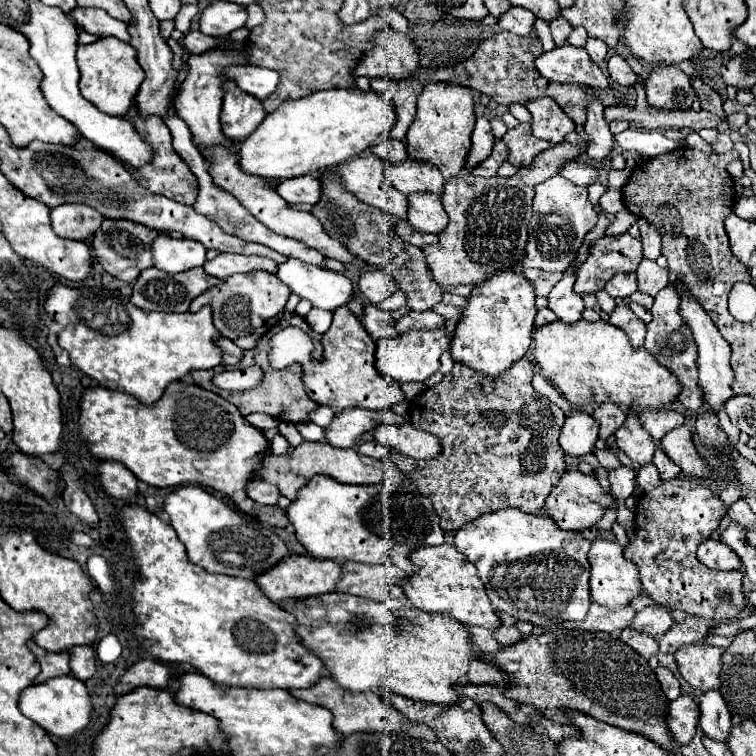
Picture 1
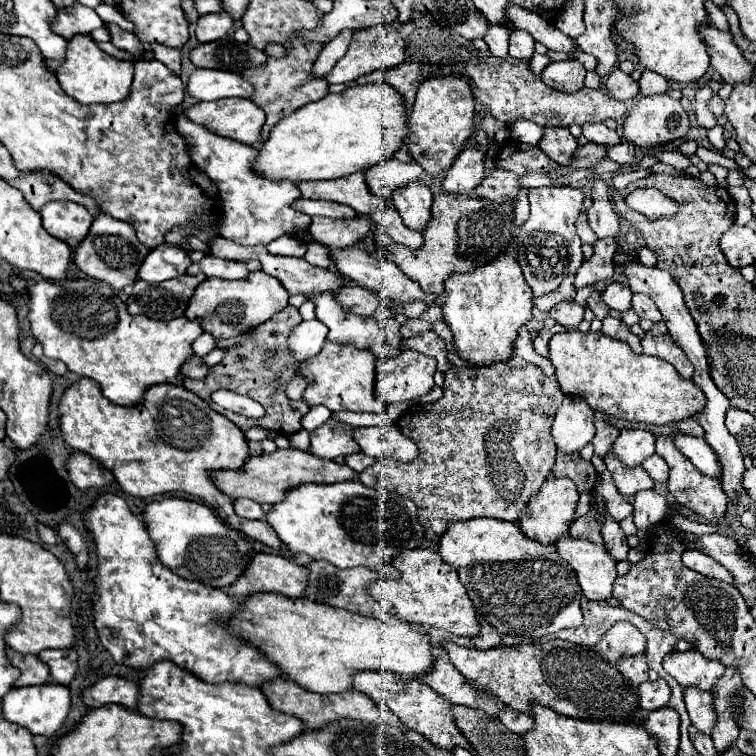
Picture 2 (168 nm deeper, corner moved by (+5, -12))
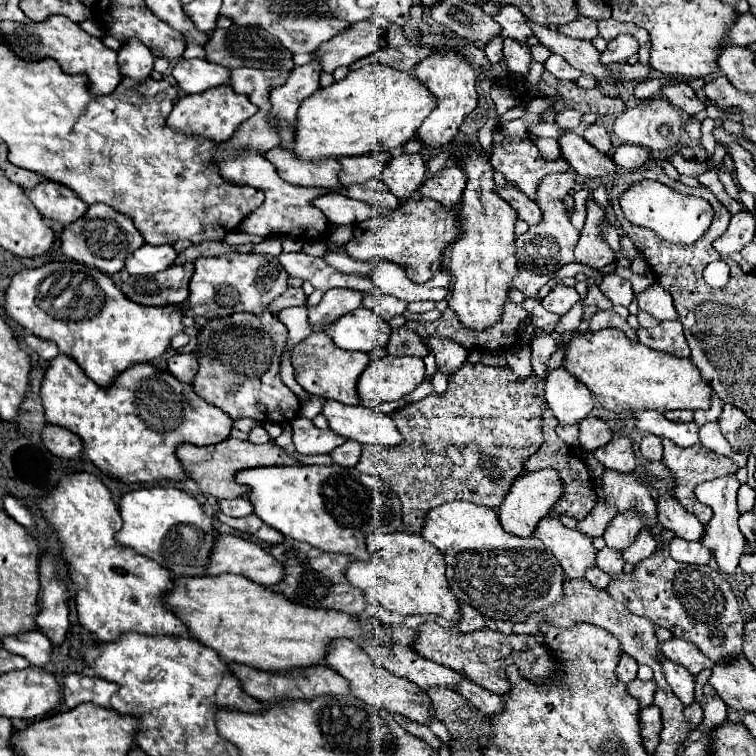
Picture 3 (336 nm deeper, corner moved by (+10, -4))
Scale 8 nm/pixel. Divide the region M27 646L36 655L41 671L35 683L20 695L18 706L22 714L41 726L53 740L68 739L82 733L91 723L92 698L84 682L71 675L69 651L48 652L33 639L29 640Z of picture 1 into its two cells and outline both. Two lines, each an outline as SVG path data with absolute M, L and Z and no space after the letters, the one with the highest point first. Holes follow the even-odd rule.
M33 639L27 643L28 648L36 655L40 663L40 674L35 679L35 683L42 683L51 678L71 675L70 653L67 652L48 652L38 646Z
M73 675L32 683L20 695L18 706L26 718L41 726L53 740L72 738L91 723L92 698L84 682Z

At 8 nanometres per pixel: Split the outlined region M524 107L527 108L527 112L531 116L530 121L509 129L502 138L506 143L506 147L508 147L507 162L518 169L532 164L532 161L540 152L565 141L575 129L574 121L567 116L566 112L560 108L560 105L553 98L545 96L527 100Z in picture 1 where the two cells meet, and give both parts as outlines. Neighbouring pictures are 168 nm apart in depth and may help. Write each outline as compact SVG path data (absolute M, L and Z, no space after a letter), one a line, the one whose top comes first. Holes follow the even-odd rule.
M548 96L527 100L524 103L531 118L529 121L532 135L555 145L565 141L574 131L575 123Z
M529 122L518 124L518 126L509 129L503 137L502 140L508 147L507 162L518 169L532 164L540 152L548 150L553 145L547 140L533 136Z

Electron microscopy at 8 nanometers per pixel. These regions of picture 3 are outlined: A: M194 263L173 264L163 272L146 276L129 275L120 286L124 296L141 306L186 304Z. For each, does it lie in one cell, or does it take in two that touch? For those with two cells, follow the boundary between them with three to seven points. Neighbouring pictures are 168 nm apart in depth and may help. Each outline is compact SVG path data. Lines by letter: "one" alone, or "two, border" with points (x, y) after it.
A: one

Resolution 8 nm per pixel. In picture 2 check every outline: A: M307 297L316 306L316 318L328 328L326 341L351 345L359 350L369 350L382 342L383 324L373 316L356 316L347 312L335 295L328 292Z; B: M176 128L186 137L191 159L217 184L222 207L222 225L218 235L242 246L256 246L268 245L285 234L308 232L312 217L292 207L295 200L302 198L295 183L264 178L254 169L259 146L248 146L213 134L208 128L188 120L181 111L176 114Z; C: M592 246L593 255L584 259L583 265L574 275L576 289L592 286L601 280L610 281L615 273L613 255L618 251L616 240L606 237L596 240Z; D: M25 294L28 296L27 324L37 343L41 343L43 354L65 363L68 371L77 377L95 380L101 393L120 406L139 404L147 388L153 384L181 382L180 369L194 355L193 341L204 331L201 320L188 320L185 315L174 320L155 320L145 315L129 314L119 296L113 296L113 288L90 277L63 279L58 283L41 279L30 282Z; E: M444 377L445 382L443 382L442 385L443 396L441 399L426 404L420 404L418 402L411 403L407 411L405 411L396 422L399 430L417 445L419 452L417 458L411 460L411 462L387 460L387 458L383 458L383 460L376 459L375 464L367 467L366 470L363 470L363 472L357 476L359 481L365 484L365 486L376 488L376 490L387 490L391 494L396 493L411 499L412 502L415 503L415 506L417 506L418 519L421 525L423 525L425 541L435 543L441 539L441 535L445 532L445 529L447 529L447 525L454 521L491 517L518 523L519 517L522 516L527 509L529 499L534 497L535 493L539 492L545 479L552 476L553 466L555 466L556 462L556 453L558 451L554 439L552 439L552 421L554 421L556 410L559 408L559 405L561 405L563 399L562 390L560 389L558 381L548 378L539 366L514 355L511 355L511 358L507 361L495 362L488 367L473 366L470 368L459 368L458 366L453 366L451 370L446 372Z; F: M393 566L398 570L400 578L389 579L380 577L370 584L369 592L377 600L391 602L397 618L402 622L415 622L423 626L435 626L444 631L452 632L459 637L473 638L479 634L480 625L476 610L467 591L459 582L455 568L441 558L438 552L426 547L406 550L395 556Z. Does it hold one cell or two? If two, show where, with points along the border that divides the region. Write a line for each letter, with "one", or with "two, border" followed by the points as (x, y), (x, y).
A: one
B: one
C: one
D: one
E: one
F: one

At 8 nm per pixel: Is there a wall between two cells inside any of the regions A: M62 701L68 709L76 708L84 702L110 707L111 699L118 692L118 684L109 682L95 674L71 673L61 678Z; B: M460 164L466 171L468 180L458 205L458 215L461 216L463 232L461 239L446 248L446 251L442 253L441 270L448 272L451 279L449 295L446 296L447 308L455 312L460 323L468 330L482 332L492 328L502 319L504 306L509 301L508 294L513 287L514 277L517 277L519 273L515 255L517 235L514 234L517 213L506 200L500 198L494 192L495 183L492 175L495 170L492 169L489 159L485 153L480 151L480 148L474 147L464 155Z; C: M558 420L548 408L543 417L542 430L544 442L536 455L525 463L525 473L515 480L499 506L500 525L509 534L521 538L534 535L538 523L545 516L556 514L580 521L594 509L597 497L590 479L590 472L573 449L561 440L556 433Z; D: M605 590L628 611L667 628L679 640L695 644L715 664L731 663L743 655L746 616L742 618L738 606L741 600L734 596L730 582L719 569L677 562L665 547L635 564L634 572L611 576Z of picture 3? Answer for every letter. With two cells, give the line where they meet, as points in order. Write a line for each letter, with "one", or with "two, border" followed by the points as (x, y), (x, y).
A: one
B: one
C: two, border (525, 471), (543, 467), (555, 469), (563, 483), (563, 494), (554, 506), (554, 513)
D: one

